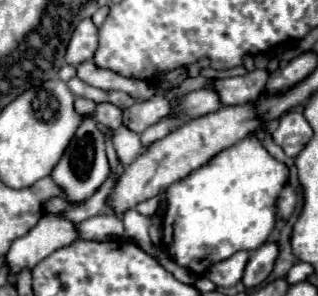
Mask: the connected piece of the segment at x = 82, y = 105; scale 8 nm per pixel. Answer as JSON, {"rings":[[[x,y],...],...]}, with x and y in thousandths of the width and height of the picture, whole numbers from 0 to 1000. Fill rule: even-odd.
{"rings":[[[239,328],[233,368],[239,368],[245,389],[277,395],[277,389],[296,389],[296,382],[302,382],[302,348],[283,341],[283,334],[270,334],[270,328]]]}

